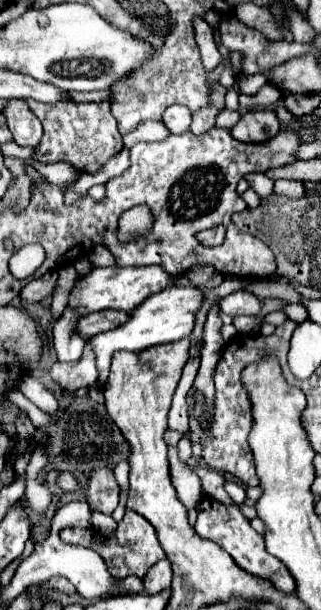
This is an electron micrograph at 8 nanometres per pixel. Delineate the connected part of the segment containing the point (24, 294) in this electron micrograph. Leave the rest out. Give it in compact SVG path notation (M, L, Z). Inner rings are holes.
M51 270L45 276L31 280L23 290L21 290L21 298L29 300L29 302L41 302L45 298L51 298L57 286L57 272Z

